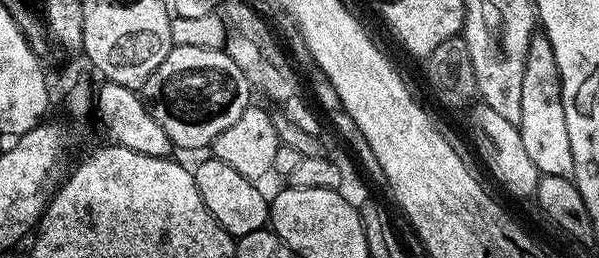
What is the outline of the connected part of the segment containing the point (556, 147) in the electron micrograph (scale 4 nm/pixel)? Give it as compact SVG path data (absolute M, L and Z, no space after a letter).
M543 33L534 34L527 47L527 65L523 69L523 113L520 128L523 146L541 175L572 179L575 156L571 153L571 136L567 134L567 113L563 113L563 89L555 49Z

